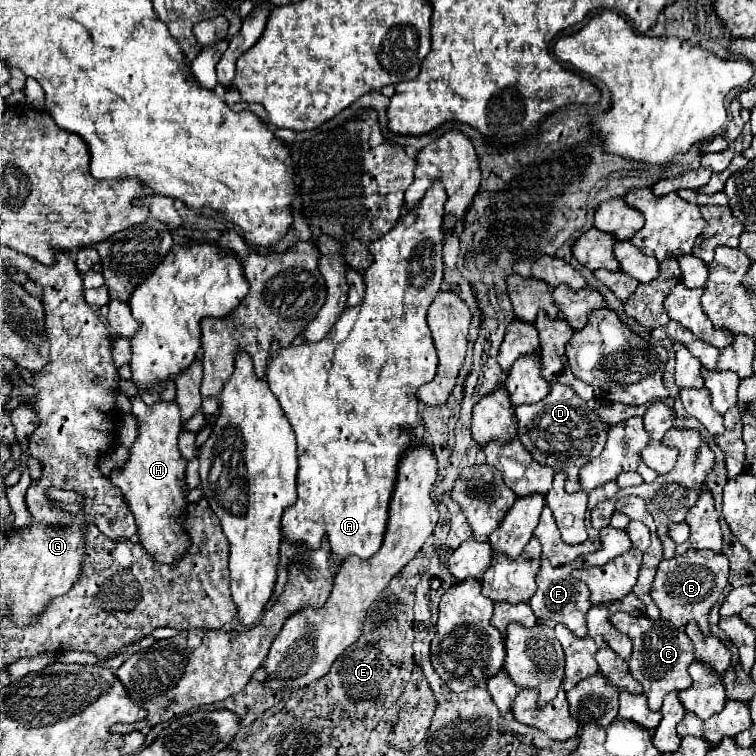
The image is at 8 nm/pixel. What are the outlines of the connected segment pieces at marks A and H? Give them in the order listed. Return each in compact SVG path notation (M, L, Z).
M440 180L432 182L432 186L428 188L428 192L424 194L424 198L412 208L408 210L402 218L398 218L398 224L384 234L380 240L370 244L370 254L374 256L370 268L364 270L364 298L358 306L346 308L340 318L336 320L336 324L330 328L330 332L314 344L302 344L302 346L278 346L278 342L272 344L270 350L270 360L268 360L268 370L266 370L266 380L270 384L270 390L274 392L274 396L278 396L280 406L284 408L294 432L296 432L296 442L298 442L298 480L296 480L296 488L298 488L298 498L292 506L288 506L284 510L282 516L282 530L284 530L284 538L288 542L296 542L296 540L304 540L312 550L320 546L322 538L330 540L332 546L332 554L338 554L336 564L340 564L348 554L356 554L360 558L370 558L372 554L376 554L382 546L382 536L386 530L386 520L388 520L388 502L392 496L392 488L394 488L394 480L396 480L396 466L398 460L406 448L406 444L416 444L416 442L424 442L426 434L424 434L424 426L422 420L418 418L418 398L416 398L416 390L418 386L430 382L436 374L436 366L438 366L438 356L432 344L432 336L426 324L426 312L428 306L432 304L434 296L440 292L440 282L442 282L442 274L444 274L444 262L442 262L442 248L444 248L444 204L446 204L446 190L444 184Z
M130 398L130 414L136 418L138 436L130 446L130 458L122 468L114 468L110 480L118 486L128 500L132 510L140 544L154 556L156 562L174 562L176 556L186 552L190 546L186 534L182 532L178 518L186 508L186 460L178 452L178 434L182 430L182 418L176 402L156 402L154 406L144 404L138 398Z

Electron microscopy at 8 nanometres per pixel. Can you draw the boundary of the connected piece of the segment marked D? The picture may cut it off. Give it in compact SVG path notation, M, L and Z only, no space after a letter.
M554 384L546 398L540 402L518 406L516 408L516 420L518 420L518 440L524 444L524 448L534 456L538 464L552 466L554 470L562 470L568 474L566 478L566 492L578 492L578 470L590 462L594 456L602 452L602 446L606 442L608 424L604 424L594 410L588 408L588 404L576 396L570 386Z

